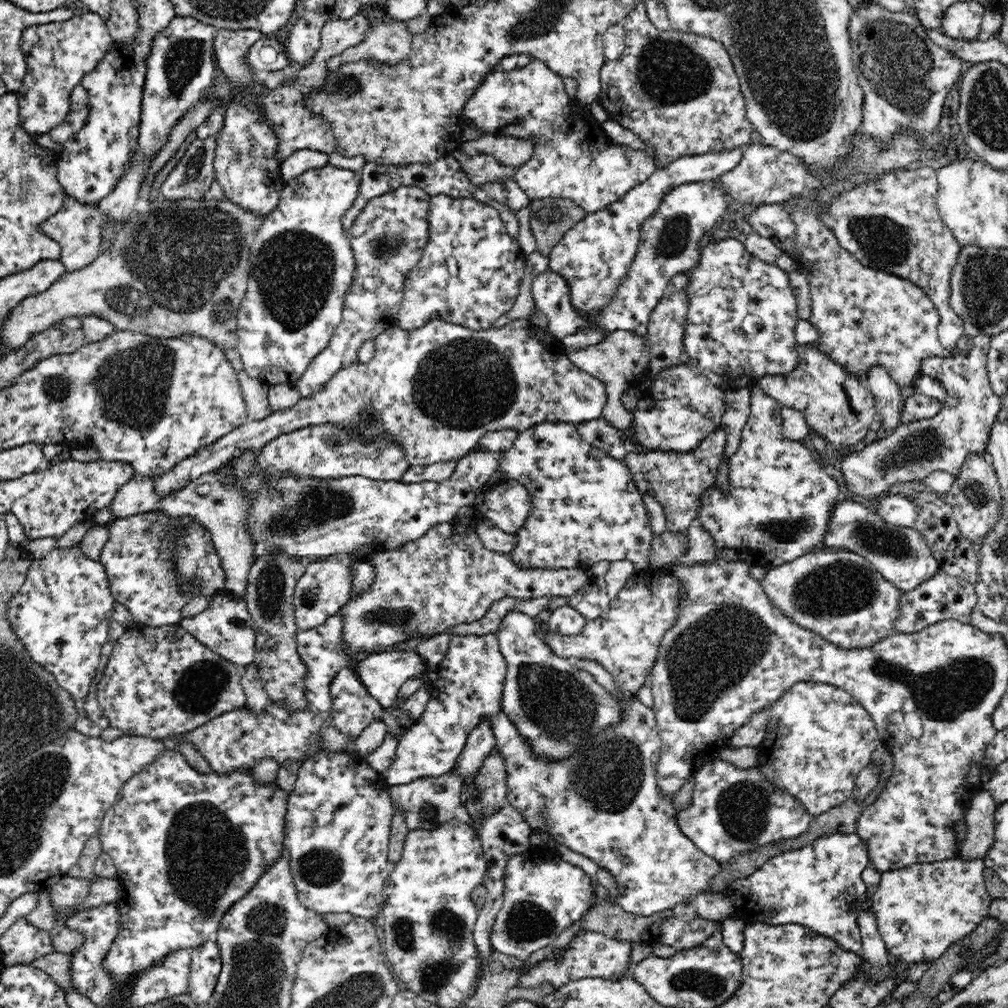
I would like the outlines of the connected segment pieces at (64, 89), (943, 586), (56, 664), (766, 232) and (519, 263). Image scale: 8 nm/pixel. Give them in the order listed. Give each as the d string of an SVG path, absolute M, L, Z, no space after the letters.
M77 12L65 22L36 24L21 33L18 42L25 57L26 76L15 93L20 126L34 139L60 125L70 110L71 92L81 77L96 68L113 38L105 21L95 12Z
M940 570L938 575L914 590L902 592L899 598L899 619L896 619L893 630L896 633L912 634L943 620L959 620L964 623L966 618L970 618L970 612L976 607L977 600L978 595L971 582L948 576Z
M77 545L70 548L56 547L44 558L30 559L24 584L6 604L6 618L13 635L20 641L34 663L54 675L60 688L73 698L79 717L86 717L84 701L93 691L94 677L99 667L101 648L108 643L108 624L112 618L112 605L116 602L109 592L108 577L103 564L90 560Z
M762 204L749 215L744 215L753 232L768 237L782 252L793 252L794 226L786 208L777 204Z
M437 193L429 197L429 239L420 260L405 274L398 309L398 326L415 331L431 320L442 319L452 324L484 330L489 329L516 302L524 278L525 253L516 238L508 234L497 208L483 202Z

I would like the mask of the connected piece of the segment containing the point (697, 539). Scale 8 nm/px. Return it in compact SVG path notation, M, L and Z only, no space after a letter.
M697 521L693 522L686 530L688 546L686 552L677 558L677 564L692 566L692 564L708 564L717 558L713 546L713 539Z

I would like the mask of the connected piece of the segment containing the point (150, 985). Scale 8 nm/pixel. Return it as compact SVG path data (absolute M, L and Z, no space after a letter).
M176 952L176 956L164 959L164 964L151 967L135 980L134 990L130 992L130 1004L135 1007L143 1007L154 1004L172 996L183 995L189 988L189 976L191 972L191 952Z

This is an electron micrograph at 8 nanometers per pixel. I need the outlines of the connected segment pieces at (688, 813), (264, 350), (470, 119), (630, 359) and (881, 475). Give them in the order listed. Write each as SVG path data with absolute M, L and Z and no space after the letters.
M714 759L711 763L700 768L693 776L695 787L688 808L676 810L679 817L679 827L684 835L694 842L699 850L714 858L720 864L726 864L742 853L752 852L766 844L774 844L782 840L790 840L804 834L809 829L814 815L794 796L786 791L780 791L773 786L756 766L742 770L729 762Z
M330 164L323 168L307 170L304 174L285 181L280 191L278 206L264 217L251 244L247 289L245 290L245 295L237 314L237 349L242 360L242 365L244 366L244 371L248 374L248 377L260 380L266 386L274 384L293 385L302 377L302 374L308 369L312 360L315 360L315 356L319 355L328 346L332 334L336 330L336 326L342 320L344 298L346 292L352 286L355 274L355 256L352 252L346 230L341 223L341 218L348 208L353 205L354 200L356 200L356 196L358 196L358 191L360 190L360 180L362 180L362 172L337 168Z
M534 59L524 68L504 71L494 70L467 100L463 113L469 129L480 135L513 136L514 138L533 138L532 158L526 164L515 167L513 179L520 189L531 199L570 198L585 212L594 213L620 200L635 186L646 182L658 165L645 151L635 150L626 145L616 144L606 137L600 122L588 113L588 106L576 98L568 96L564 89L563 77L542 61Z
M614 331L602 342L583 348L582 350L571 350L565 348L571 362L583 372L600 380L607 393L607 402L604 405L602 416L616 429L628 429L632 421L631 411L626 409L621 402L624 390L628 386L628 376L640 377L645 373L649 365L649 355L645 350L645 336L640 336L632 331Z
M989 335L968 337L967 345L961 353L950 355L950 357L931 356L923 361L921 373L932 377L944 389L943 409L934 418L901 424L890 434L882 433L880 439L864 446L863 450L854 450L848 453L848 456L844 456L840 464L841 472L850 493L876 500L880 493L893 490L900 482L921 481L932 472L949 472L956 477L971 455L981 456L987 452L987 443L996 423L996 416L1003 409L1001 397L994 394L987 376L990 339Z

